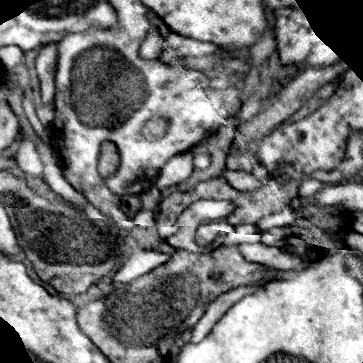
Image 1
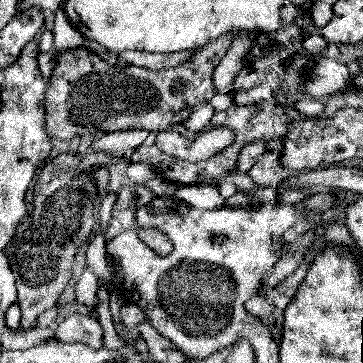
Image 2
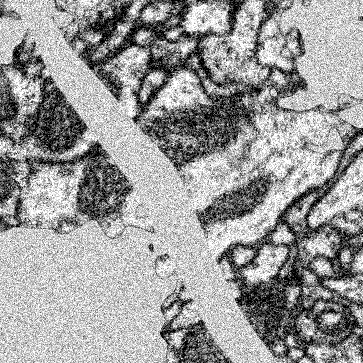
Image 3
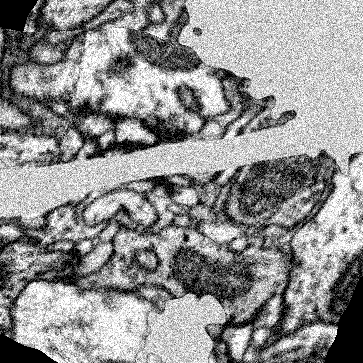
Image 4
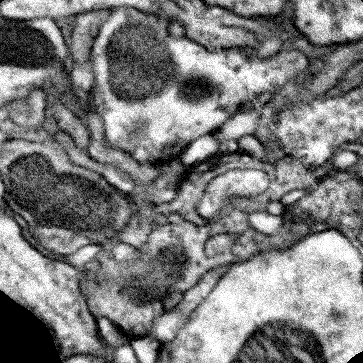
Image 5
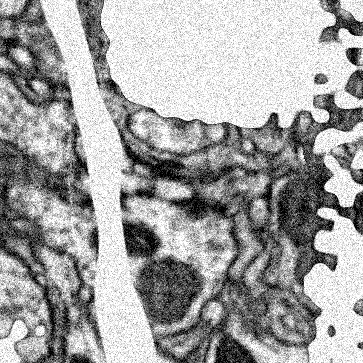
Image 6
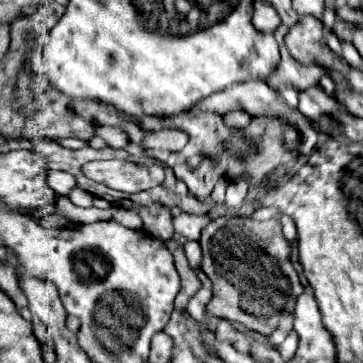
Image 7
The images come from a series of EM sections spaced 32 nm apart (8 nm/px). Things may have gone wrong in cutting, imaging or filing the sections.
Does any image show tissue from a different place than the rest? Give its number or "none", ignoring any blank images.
3

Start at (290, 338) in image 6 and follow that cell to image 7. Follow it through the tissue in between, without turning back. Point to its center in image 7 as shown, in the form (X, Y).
(225, 351)

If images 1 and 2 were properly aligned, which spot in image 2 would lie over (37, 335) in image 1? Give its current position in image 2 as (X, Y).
(2, 143)

